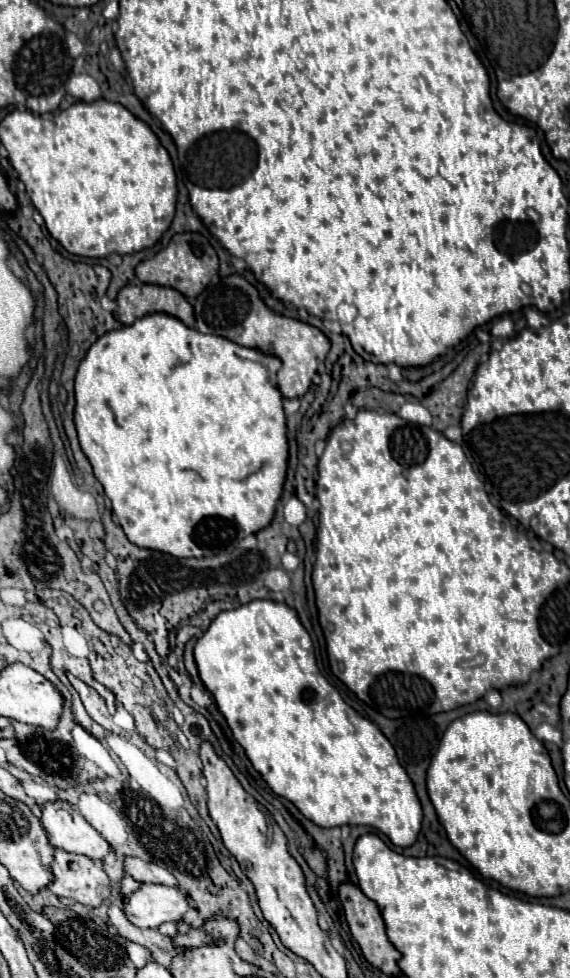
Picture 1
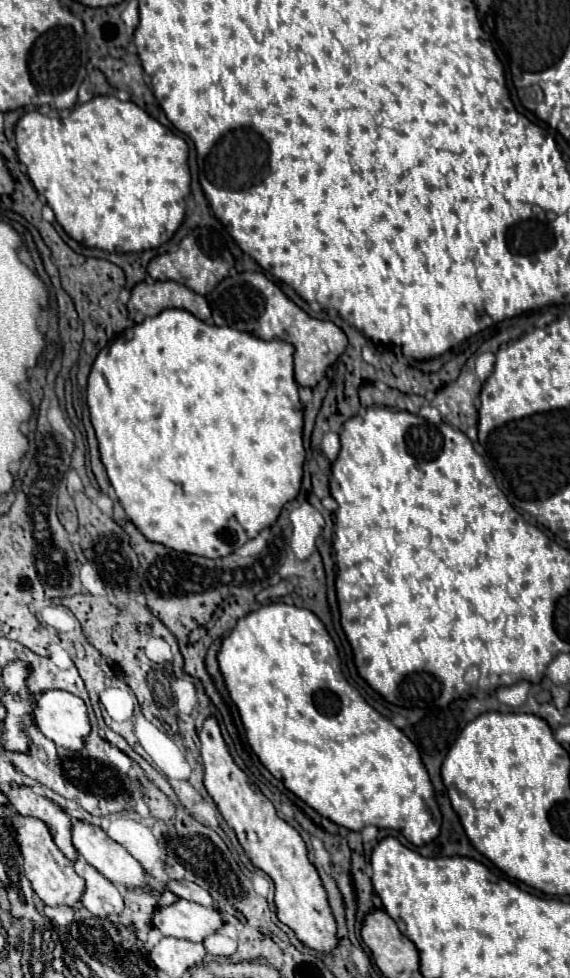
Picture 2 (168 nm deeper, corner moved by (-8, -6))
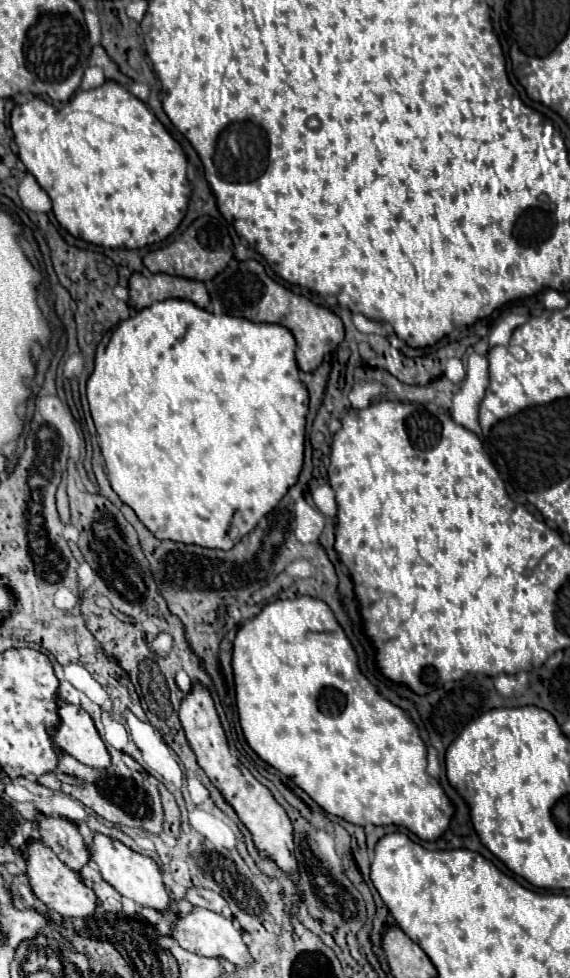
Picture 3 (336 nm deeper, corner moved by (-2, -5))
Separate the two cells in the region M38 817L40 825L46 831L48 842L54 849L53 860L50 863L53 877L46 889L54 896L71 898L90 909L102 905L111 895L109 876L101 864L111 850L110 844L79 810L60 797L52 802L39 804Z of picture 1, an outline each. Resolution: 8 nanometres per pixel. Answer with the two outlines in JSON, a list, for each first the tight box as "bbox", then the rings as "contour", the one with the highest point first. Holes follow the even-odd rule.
[{"bbox":[38,797,111,861],"contour":[[[60,797],[52,800],[52,802],[39,804],[38,817],[40,825],[46,831],[46,837],[53,849],[80,854],[96,861],[104,860],[111,850],[107,840],[82,816],[81,812],[68,802],[64,802]]]},{"bbox":[46,849,111,907],"contour":[[[54,849],[53,860],[50,863],[52,880],[46,885],[46,889],[54,896],[71,898],[76,903],[85,907],[99,907],[111,895],[111,883],[109,876],[102,869],[101,861],[92,860],[87,856],[65,852],[64,850]]]}]

